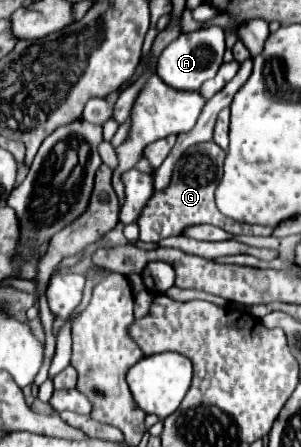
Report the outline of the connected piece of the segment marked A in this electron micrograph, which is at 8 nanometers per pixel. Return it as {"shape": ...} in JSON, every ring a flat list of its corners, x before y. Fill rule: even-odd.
{"shape":[[210,26,196,32,184,32,180,34,170,46,164,48,164,52,158,58,158,76,172,88,178,90,198,90,206,80,214,78,224,56,226,44,224,44,224,30,218,26]]}

